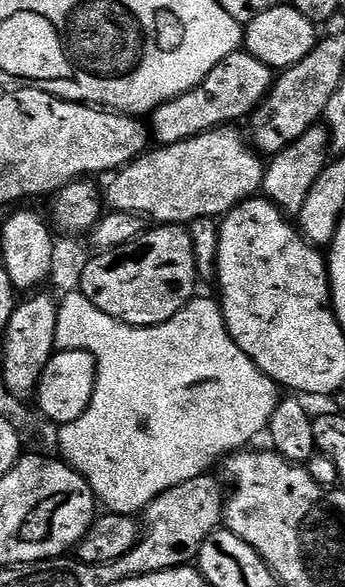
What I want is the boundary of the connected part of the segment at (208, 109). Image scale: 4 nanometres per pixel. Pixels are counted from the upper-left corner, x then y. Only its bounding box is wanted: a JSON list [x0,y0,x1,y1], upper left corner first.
[147,51,274,147]

